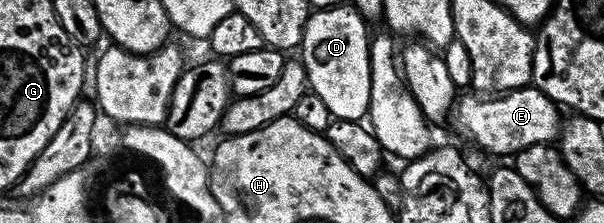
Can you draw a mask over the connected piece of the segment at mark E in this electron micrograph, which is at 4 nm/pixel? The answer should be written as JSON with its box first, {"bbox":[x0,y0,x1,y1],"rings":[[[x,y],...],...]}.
{"bbox":[454,87,562,157],"rings":[[[534,87],[516,88],[513,92],[493,95],[485,98],[480,94],[472,96],[461,95],[454,105],[454,120],[456,116],[456,128],[472,144],[485,148],[492,156],[515,157],[516,153],[526,150],[535,144],[546,144],[555,141],[562,131],[561,109],[542,90]]]}

